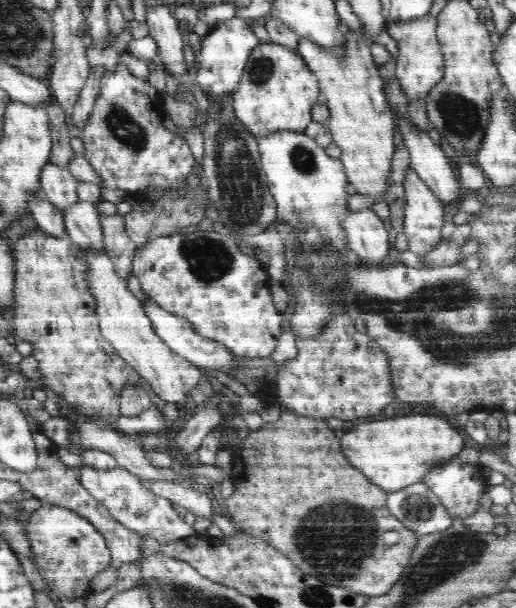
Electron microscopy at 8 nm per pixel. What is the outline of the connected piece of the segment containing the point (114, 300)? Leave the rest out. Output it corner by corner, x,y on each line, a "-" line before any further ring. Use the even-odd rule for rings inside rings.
83,249
87,261
87,288
95,297
96,311
102,337
110,342
117,354
131,365
142,379
146,379
155,393
165,402
180,403
186,393
194,389
202,379
201,368
174,353
154,331
152,321
143,310
143,302
128,290
124,280
117,277
115,267
106,252

